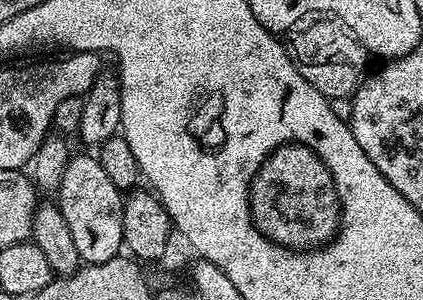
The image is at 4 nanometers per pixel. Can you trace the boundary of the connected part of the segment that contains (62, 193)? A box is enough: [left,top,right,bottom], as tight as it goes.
[57,154,124,264]

